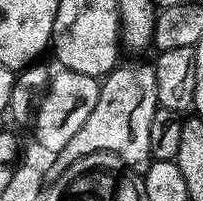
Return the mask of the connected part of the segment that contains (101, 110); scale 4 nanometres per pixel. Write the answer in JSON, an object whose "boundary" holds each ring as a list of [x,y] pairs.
{"boundary":[[[119,65],[101,79],[96,108],[92,108],[88,120],[84,120],[80,132],[76,132],[76,136],[72,136],[72,140],[68,140],[68,144],[64,144],[64,148],[60,148],[60,152],[53,155],[51,162],[54,163],[50,167],[45,167],[45,177],[53,180],[63,170],[76,164],[76,160],[99,152],[116,155],[126,168],[145,167],[151,161],[148,127],[152,124],[152,116],[159,108],[153,65]]]}

